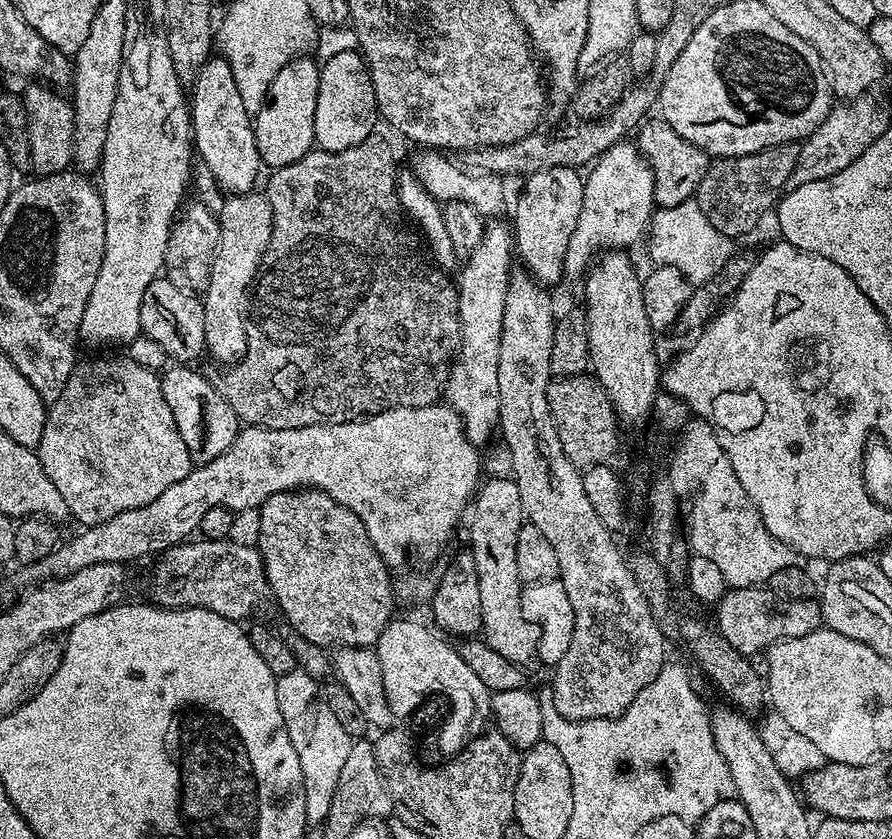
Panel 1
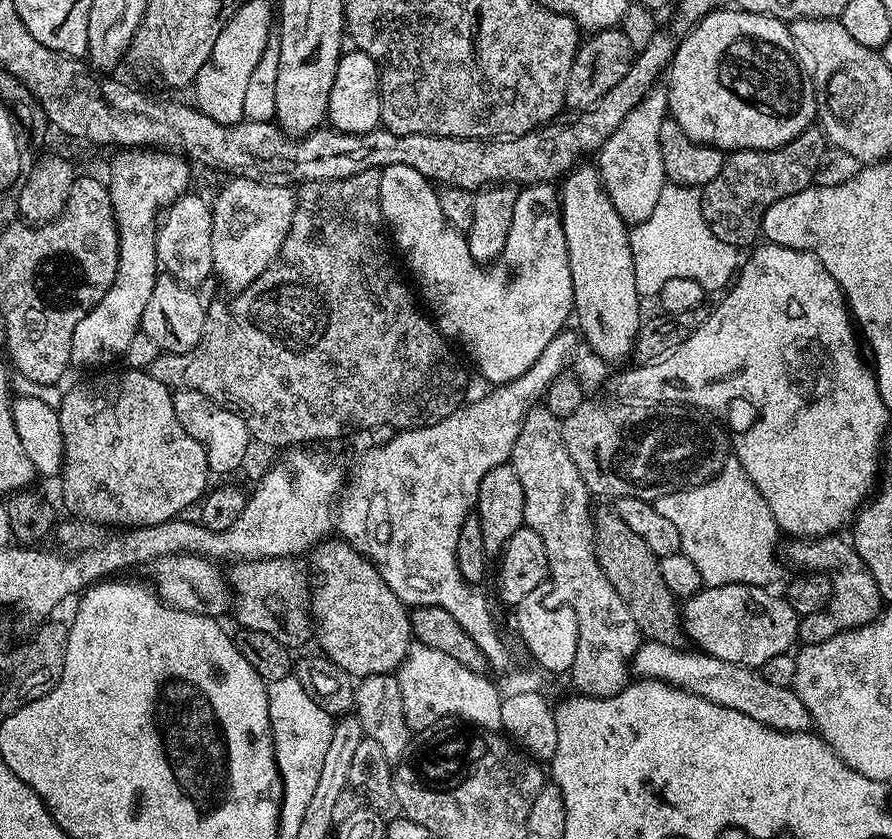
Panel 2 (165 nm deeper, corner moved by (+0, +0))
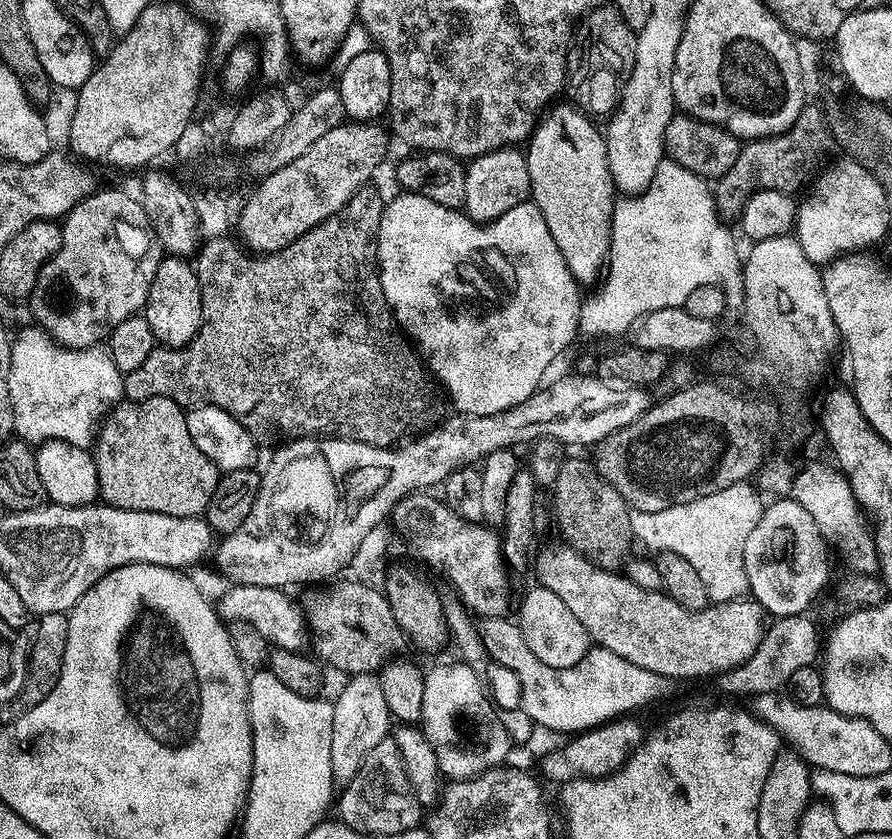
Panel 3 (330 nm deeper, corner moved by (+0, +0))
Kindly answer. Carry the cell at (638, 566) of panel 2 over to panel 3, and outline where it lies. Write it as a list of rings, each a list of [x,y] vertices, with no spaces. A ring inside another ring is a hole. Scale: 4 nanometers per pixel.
[[[565,459],[560,467],[556,483],[550,492],[556,502],[556,522],[564,534],[567,547],[581,552],[592,564],[609,570],[620,570],[629,559],[634,537],[632,535],[632,512],[628,503],[603,480],[596,472],[596,465],[591,459]]]

